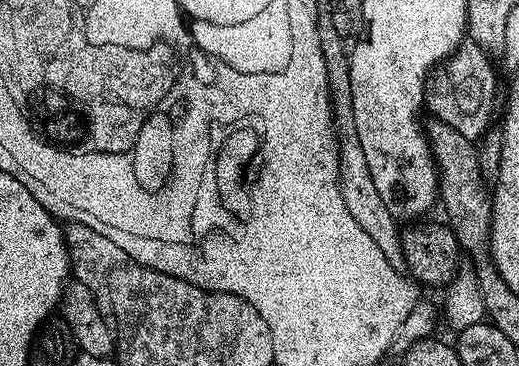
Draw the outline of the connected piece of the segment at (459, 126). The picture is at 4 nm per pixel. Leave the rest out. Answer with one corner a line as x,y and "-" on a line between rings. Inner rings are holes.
470,40
464,41
450,58
444,59
431,72
424,91
428,111
431,110
438,121
449,124
461,136
474,142
488,128
495,104
497,78
491,62
490,55
481,52

